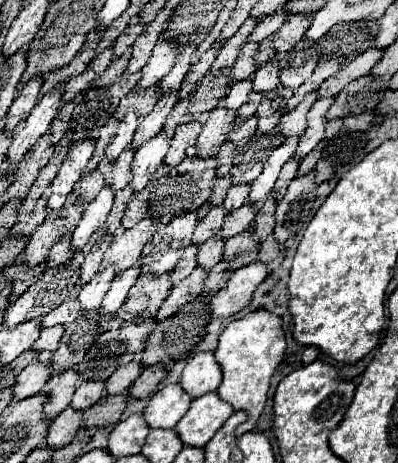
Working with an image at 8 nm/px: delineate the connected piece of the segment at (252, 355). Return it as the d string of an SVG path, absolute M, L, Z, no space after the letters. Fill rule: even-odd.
M257 309L247 313L245 317L231 321L221 337L219 337L219 345L215 349L215 359L221 365L223 371L223 381L217 389L217 393L221 395L221 399L225 399L227 403L231 403L235 407L235 411L245 409L249 413L249 419L245 423L241 423L235 429L235 435L243 435L247 429L255 429L255 423L259 419L259 415L263 413L265 401L267 401L267 393L269 393L269 385L271 385L271 377L277 369L277 365L283 361L285 355L285 333L283 333L283 319L267 309Z

